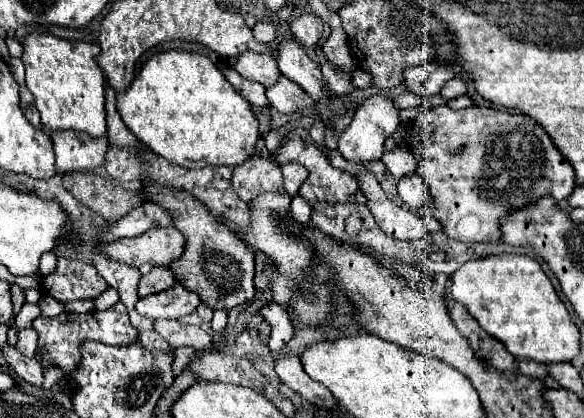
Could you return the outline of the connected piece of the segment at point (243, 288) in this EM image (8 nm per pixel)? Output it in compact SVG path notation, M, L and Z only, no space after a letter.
M143 184L145 190L149 190L149 200L155 204L161 204L169 212L173 212L175 228L185 236L185 252L179 260L175 260L169 268L175 274L177 282L185 288L197 292L211 310L231 310L239 304L249 302L255 296L253 286L253 274L255 274L255 262L253 262L253 250L227 226L221 226L219 220L209 212L205 204L201 204L195 196L191 196L185 190L165 188L157 184Z

